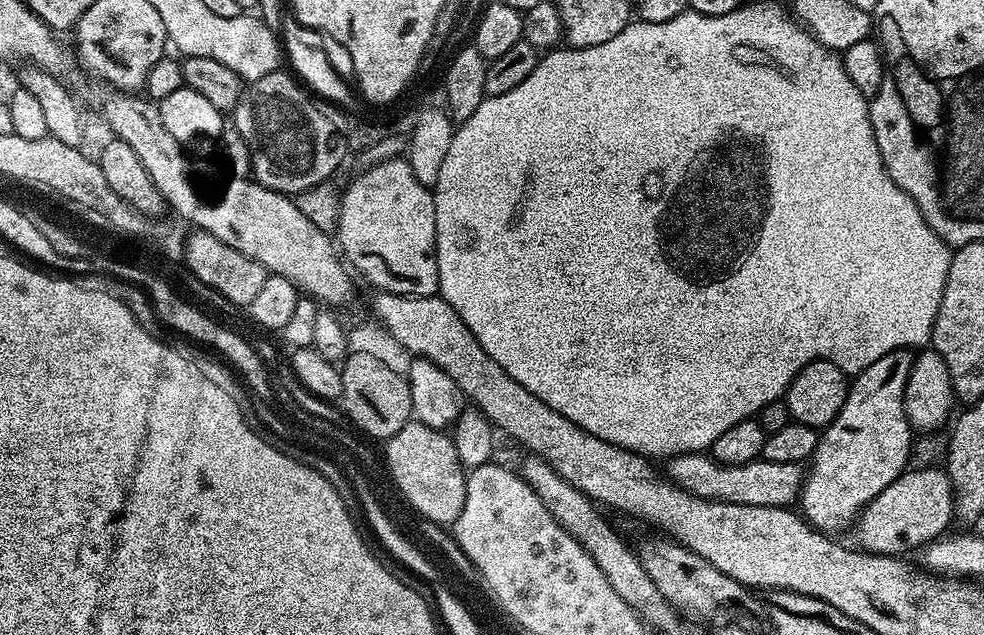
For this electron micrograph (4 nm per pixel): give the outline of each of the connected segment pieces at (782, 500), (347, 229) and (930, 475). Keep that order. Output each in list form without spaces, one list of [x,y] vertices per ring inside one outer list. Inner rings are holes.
[[[687,452],[671,457],[667,461],[666,475],[672,483],[682,490],[703,500],[730,502],[738,506],[774,506],[787,508],[800,499],[806,472],[801,465],[790,462],[770,462],[763,458],[751,460],[742,466],[726,466],[710,454]]]
[[[404,158],[384,160],[380,164],[365,167],[363,171],[364,173],[348,189],[343,189],[340,198],[338,244],[347,263],[353,269],[356,267],[373,284],[373,289],[381,292],[393,292],[399,296],[437,295],[440,283],[436,257],[436,207],[432,197],[433,189],[418,182],[414,170]]]
[[[916,466],[898,477],[878,498],[874,498],[864,508],[854,524],[856,536],[860,539],[859,547],[866,552],[877,552],[879,556],[899,557],[901,554],[908,554],[911,548],[923,549],[934,540],[940,539],[949,531],[948,523],[953,523],[956,511],[956,493],[953,489],[947,471],[940,466]]]

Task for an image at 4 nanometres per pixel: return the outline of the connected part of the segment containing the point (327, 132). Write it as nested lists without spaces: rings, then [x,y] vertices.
[[[277,70],[266,74],[266,78],[258,78],[257,80],[251,81],[245,87],[242,98],[238,102],[236,109],[230,113],[231,123],[238,130],[238,134],[242,134],[242,138],[246,138],[246,146],[250,146],[250,158],[252,159],[252,171],[251,175],[254,177],[256,183],[266,186],[270,190],[275,192],[282,192],[285,194],[295,194],[298,192],[305,192],[308,188],[312,188],[315,184],[323,184],[329,179],[328,176],[340,163],[344,160],[344,155],[349,155],[350,149],[347,144],[347,124],[345,113],[341,111],[333,103],[329,103],[325,99],[317,98],[291,71]]]

